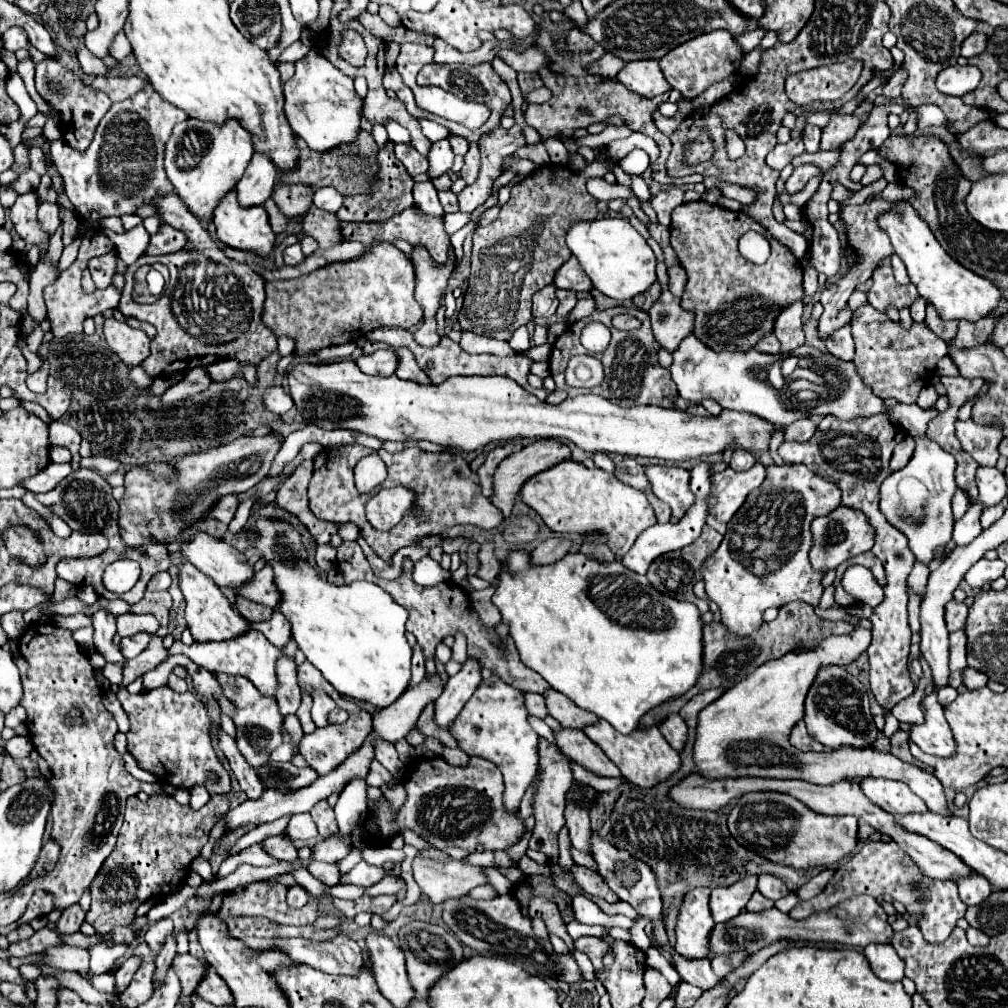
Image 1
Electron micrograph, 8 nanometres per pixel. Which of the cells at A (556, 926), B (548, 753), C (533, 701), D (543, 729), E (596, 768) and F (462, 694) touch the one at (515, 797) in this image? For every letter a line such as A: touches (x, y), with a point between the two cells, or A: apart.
A: apart
B: touches (538, 760)
C: touches (525, 703)
D: touches (532, 727)
E: apart
F: touches (464, 704)

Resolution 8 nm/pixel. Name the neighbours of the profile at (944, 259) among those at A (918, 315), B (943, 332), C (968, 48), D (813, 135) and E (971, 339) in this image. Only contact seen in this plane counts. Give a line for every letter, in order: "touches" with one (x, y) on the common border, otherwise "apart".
A: touches (924, 298)
B: touches (939, 315)
C: apart
D: apart
E: touches (972, 321)

